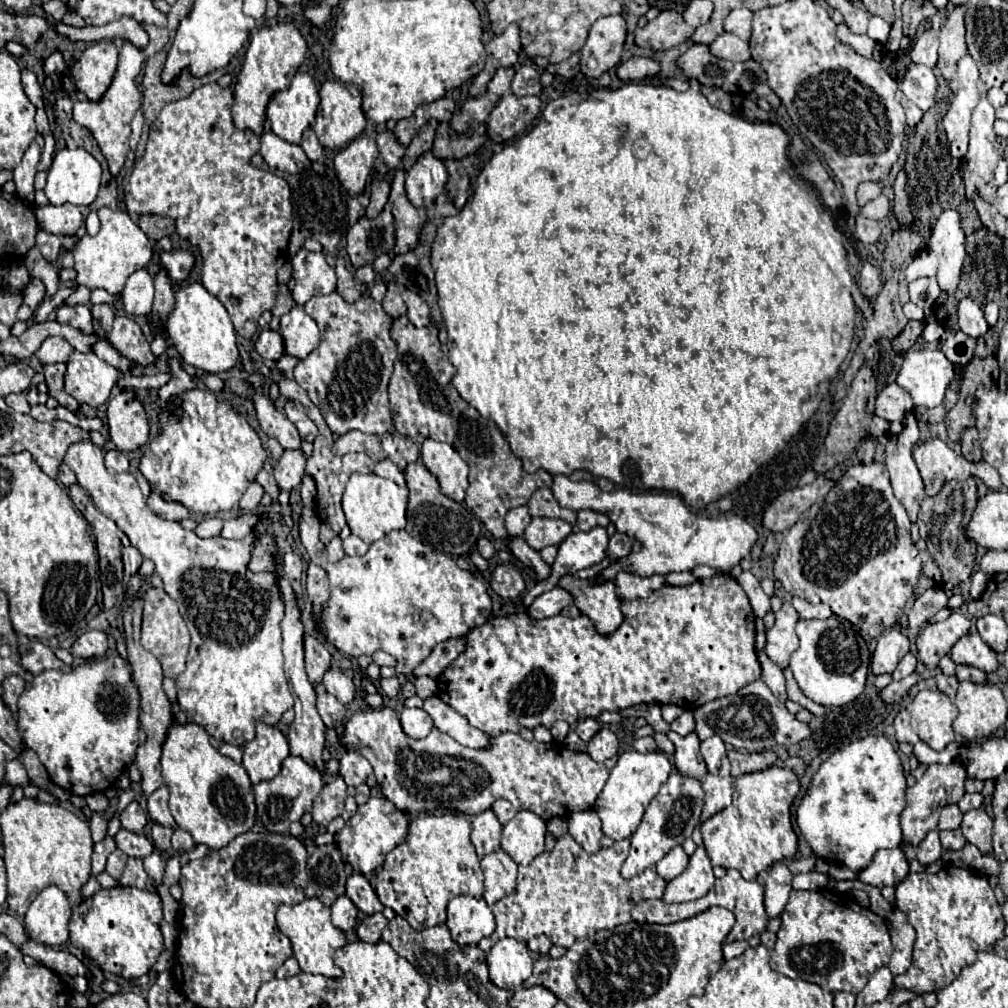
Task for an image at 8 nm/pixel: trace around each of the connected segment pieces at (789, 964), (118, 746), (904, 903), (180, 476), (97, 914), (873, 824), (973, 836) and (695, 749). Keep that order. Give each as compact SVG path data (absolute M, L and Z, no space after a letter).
M792 890L780 918L782 918L782 926L776 932L776 946L770 956L770 968L788 978L814 982L830 992L844 990L858 994L866 986L870 976L880 966L888 964L888 958L892 954L892 942L884 918L880 918L868 908L858 906L856 902L842 904L838 900L838 894L830 890Z
M114 656L114 660L100 658L74 668L70 674L46 670L36 676L32 688L26 690L18 700L18 730L24 744L38 754L54 784L76 796L88 796L92 792L108 790L126 770L126 766L134 762L134 752L140 742L144 742L144 732L138 724L138 706L140 694L132 682L128 662L120 656Z
M942 868L936 874L910 874L906 880L902 880L896 886L896 906L908 916L908 922L916 930L916 942L914 942L914 956L912 966L900 974L894 976L894 988L912 990L916 994L922 992L936 992L948 986L954 978L958 978L960 970L976 960L976 954L980 950L990 952L998 940L1004 938L1004 916L1000 912L1000 906L994 898L994 892L988 884L988 878L974 874L964 868Z
M190 390L184 392L184 404L178 416L172 412L170 406L162 406L160 414L160 434L150 442L140 460L140 472L146 476L150 486L172 502L180 502L192 512L210 514L210 512L228 512L238 506L246 488L256 480L258 470L266 462L266 452L258 434L246 422L244 416L236 414L230 404L218 402L214 392L210 390Z
M114 886L110 890L102 888L72 908L70 942L104 972L126 980L140 978L156 964L160 952L164 950L160 922L162 902L156 892L146 892L134 886Z
M868 736L834 752L820 766L796 810L796 820L800 832L806 836L816 856L820 856L822 860L832 858L836 862L846 864L852 872L860 872L864 866L868 866L876 850L900 846L902 842L900 812L904 810L904 806L906 806L906 778L894 746L886 736Z
M978 808L964 814L960 830L970 844L978 846L984 854L992 854L992 826L994 820L986 814L984 808Z
M668 732L666 736L676 746L674 764L676 764L678 772L682 776L702 780L708 774L708 770L706 770L706 764L702 760L702 754L700 754L700 740L696 738L696 734L692 732L688 736L678 736L676 732Z

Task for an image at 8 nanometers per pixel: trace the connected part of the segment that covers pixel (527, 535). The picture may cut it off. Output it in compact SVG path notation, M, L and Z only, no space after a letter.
M532 518L532 522L524 530L524 540L534 550L542 550L546 546L560 544L570 532L572 532L572 526L568 522L564 522L564 520Z

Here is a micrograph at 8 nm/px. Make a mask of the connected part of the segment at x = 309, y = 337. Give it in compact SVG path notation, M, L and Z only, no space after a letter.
M294 306L282 316L280 336L284 340L284 352L300 360L320 344L320 330L302 306Z

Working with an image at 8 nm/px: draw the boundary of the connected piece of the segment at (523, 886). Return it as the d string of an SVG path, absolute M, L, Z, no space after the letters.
M564 834L556 840L552 852L536 856L528 866L518 866L516 892L492 906L496 920L502 920L502 916L506 918L506 936L530 940L538 934L546 934L556 946L570 948L578 938L630 922L632 906L648 898L662 898L666 882L654 868L624 880L620 868L628 856L628 848L630 840L622 840L590 856L570 834Z

